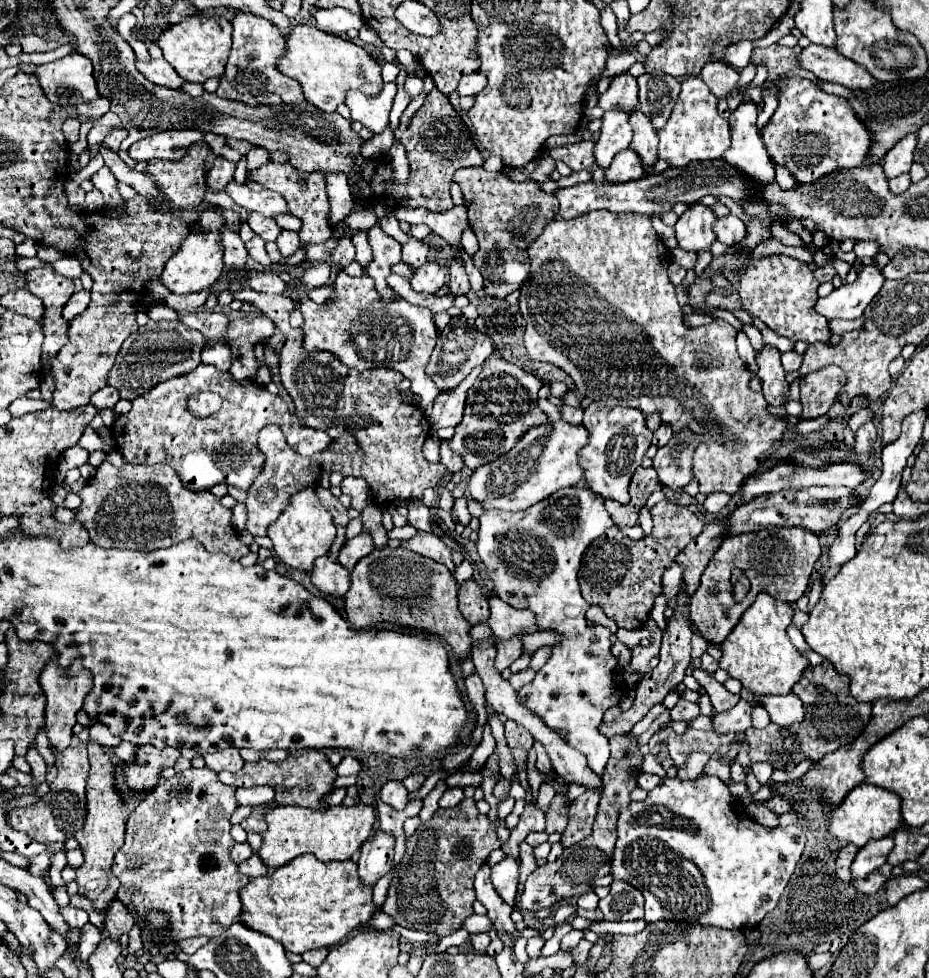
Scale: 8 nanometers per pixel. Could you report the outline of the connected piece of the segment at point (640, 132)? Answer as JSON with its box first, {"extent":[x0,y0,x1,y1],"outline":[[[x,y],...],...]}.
{"extent":[630,108,658,174],"outline":[[[638,108],[630,112],[630,124],[634,130],[634,138],[630,146],[640,154],[646,174],[652,174],[650,166],[656,162],[656,152],[658,152],[658,136],[654,132],[654,126],[648,120],[648,116],[644,116]]]}

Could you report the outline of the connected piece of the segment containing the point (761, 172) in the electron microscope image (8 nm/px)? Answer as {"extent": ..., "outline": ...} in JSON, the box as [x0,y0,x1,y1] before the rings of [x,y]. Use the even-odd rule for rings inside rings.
{"extent":[724,100,774,184],"outline":[[[742,100],[730,114],[728,120],[732,130],[732,144],[724,152],[724,160],[752,180],[764,184],[774,180],[774,164],[770,162],[764,142],[756,132],[756,118],[758,104],[754,100]]]}

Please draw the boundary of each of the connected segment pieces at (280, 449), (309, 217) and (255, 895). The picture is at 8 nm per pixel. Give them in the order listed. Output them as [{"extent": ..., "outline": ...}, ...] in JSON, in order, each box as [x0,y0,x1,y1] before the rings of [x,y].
[{"extent":[246,424,322,536],"outline":[[[274,424],[262,428],[258,432],[258,450],[264,456],[264,466],[260,470],[260,474],[254,478],[254,482],[248,488],[248,500],[246,500],[246,508],[248,508],[248,520],[246,520],[246,530],[252,536],[266,536],[266,530],[272,522],[276,522],[276,518],[284,512],[284,508],[290,504],[290,498],[294,494],[298,494],[304,488],[310,488],[312,484],[318,484],[318,478],[322,474],[322,454],[318,452],[314,456],[300,456],[298,452],[294,452],[286,440],[284,434],[280,432],[280,428],[276,428]]]},{"extent":[248,162,334,248],"outline":[[[268,162],[256,170],[248,170],[248,178],[252,182],[260,182],[262,186],[266,186],[268,190],[280,192],[284,196],[284,200],[288,200],[288,208],[294,216],[298,216],[302,220],[302,228],[300,228],[300,244],[302,248],[308,244],[324,244],[326,240],[332,238],[334,228],[328,222],[328,212],[330,212],[330,200],[326,194],[326,182],[324,176],[320,172],[300,172],[296,168],[292,168],[290,162],[284,164],[276,164],[276,162]]]},{"extent":[240,854,380,954],"outline":[[[312,854],[296,856],[268,876],[254,878],[240,894],[240,920],[266,936],[280,940],[284,948],[294,954],[338,946],[350,932],[362,928],[376,912],[380,912],[372,902],[372,888],[360,880],[358,864],[354,860],[320,862]]]}]

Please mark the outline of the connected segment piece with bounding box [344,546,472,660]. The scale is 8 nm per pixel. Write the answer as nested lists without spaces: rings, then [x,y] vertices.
[[[374,548],[350,572],[350,590],[344,596],[346,614],[354,628],[392,622],[414,626],[442,636],[454,654],[464,660],[472,648],[470,624],[458,610],[458,584],[444,564],[428,560],[408,548]]]

